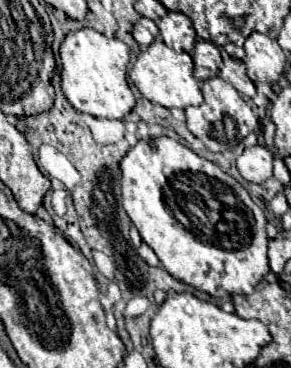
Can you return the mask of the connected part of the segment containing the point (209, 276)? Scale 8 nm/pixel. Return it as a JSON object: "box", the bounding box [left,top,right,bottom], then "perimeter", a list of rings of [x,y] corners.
{"box":[121,137,269,299],"perimeter":[[[159,137],[139,141],[123,157],[121,175],[123,207],[127,215],[141,233],[141,239],[157,253],[161,267],[175,279],[219,299],[233,293],[253,293],[255,285],[269,273],[269,237],[265,231],[265,213],[259,205],[253,203],[249,193],[231,175],[223,173],[215,163],[199,157],[197,153],[169,137]]]}

